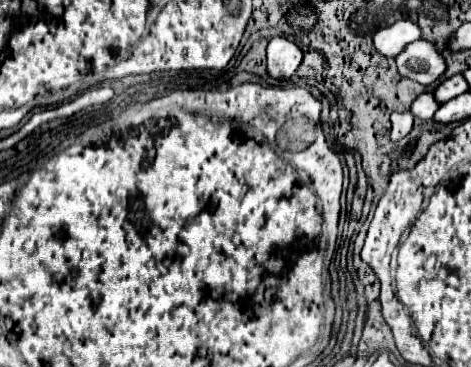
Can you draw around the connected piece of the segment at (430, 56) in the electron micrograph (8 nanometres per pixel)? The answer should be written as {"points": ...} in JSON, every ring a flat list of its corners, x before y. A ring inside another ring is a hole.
{"points":[[417,40,395,58,399,74,411,78,419,84,433,84,437,82,443,72,447,70,445,58,441,56,439,48,429,40]]}

